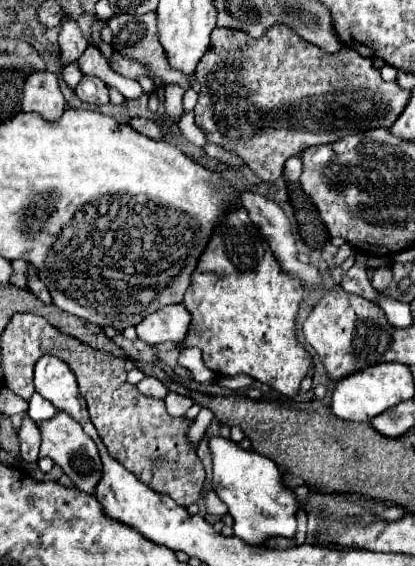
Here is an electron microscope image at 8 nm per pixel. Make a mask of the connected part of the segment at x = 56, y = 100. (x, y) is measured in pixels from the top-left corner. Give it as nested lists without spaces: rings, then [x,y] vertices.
[[[50,71],[30,75],[30,79],[24,83],[22,109],[28,113],[38,113],[46,121],[58,121],[66,109],[58,75]]]

